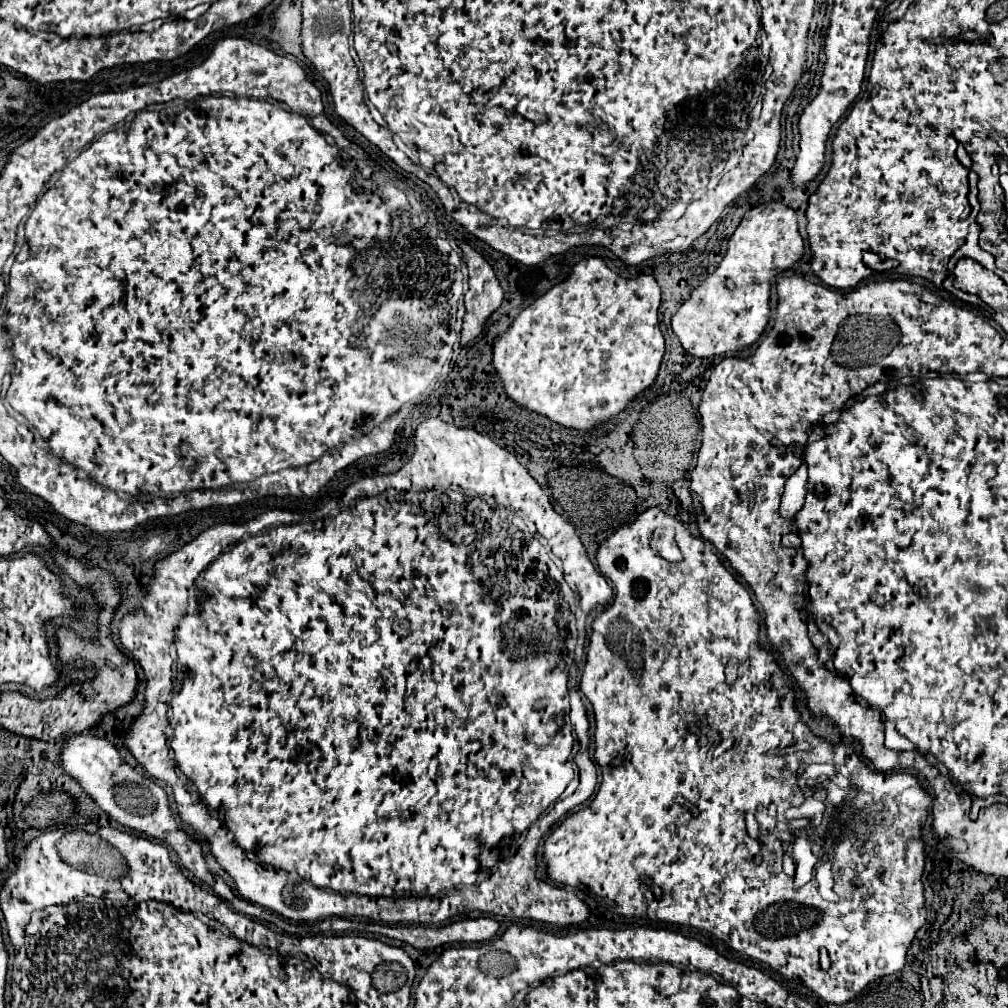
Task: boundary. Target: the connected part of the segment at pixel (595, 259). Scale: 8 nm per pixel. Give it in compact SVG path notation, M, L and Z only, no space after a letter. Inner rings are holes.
M586 256L562 282L526 306L504 334L496 336L492 346L494 374L518 406L532 408L532 412L560 426L590 432L626 410L638 394L654 386L666 350L658 308L660 286L652 274L628 280L612 272L602 256Z

